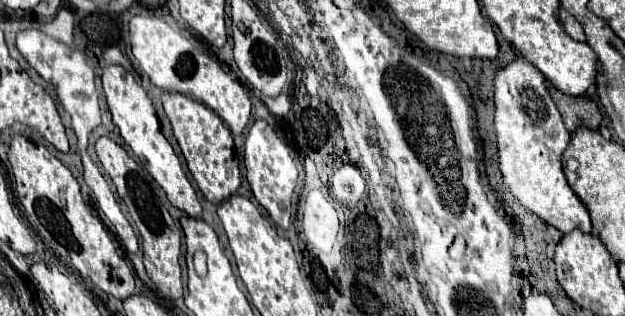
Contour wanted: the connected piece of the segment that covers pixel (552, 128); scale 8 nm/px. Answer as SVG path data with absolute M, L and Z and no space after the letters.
M517 58L507 64L495 76L495 132L497 132L497 148L499 148L499 170L503 174L505 184L511 194L531 212L535 212L543 222L555 226L563 234L569 234L575 228L583 232L591 232L591 216L587 206L575 196L561 168L561 154L565 152L571 132L567 132L563 118L551 100L545 84L545 76L527 60Z

